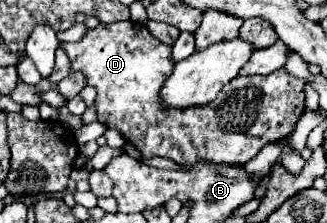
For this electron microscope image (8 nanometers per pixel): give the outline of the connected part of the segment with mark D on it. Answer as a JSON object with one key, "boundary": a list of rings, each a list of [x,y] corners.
{"boundary":[[[113,22],[113,24],[99,24],[95,30],[87,30],[83,40],[75,44],[63,44],[73,70],[83,72],[89,86],[97,88],[97,112],[99,122],[109,124],[109,128],[115,128],[123,134],[123,138],[135,146],[143,158],[163,156],[169,160],[175,160],[183,166],[193,166],[195,162],[207,162],[207,164],[231,164],[231,166],[243,166],[249,162],[265,144],[279,142],[287,138],[293,130],[301,114],[305,112],[305,96],[303,86],[305,82],[291,76],[287,70],[275,70],[269,76],[239,76],[223,86],[219,98],[207,108],[169,108],[161,102],[161,86],[167,80],[167,76],[173,72],[173,58],[171,58],[171,46],[155,40],[151,32],[137,22]]]}

